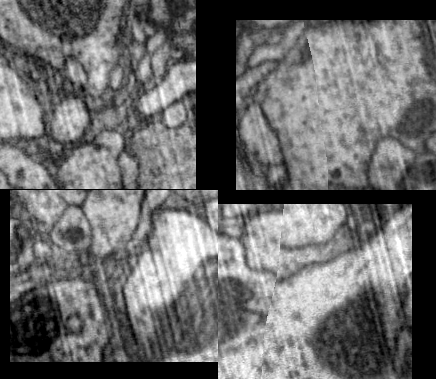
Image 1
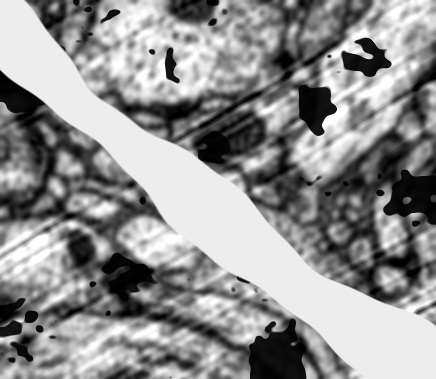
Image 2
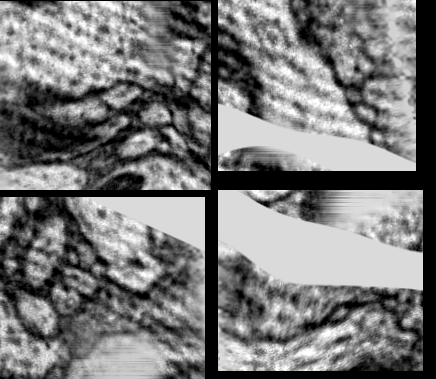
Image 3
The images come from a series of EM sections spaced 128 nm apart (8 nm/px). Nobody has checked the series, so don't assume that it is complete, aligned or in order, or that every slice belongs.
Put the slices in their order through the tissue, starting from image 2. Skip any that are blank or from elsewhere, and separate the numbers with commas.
2, 3, 1

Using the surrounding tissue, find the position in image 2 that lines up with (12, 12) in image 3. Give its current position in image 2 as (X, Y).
(215, 35)

